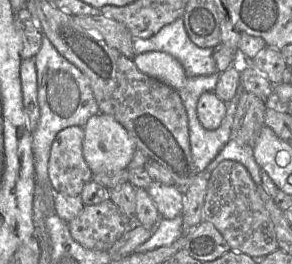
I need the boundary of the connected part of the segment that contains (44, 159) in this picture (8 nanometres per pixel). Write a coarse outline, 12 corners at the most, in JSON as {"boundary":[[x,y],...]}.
{"boundary":[[47,36],[33,58],[36,181],[51,186],[54,138],[99,113],[89,79]]}

